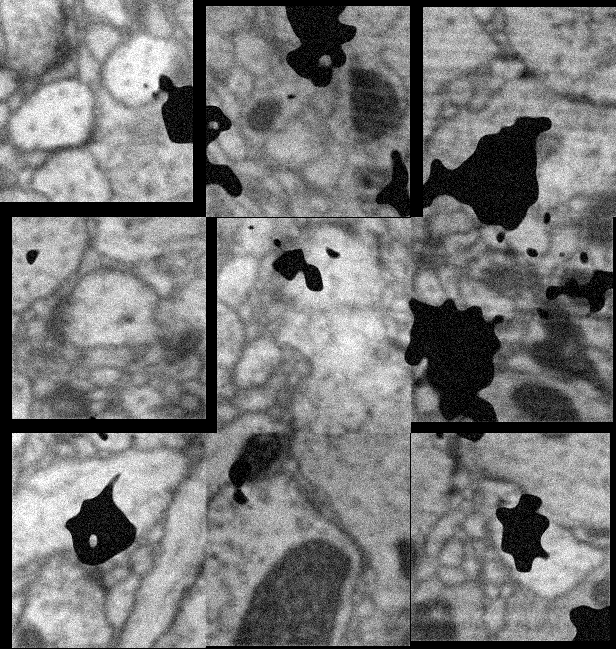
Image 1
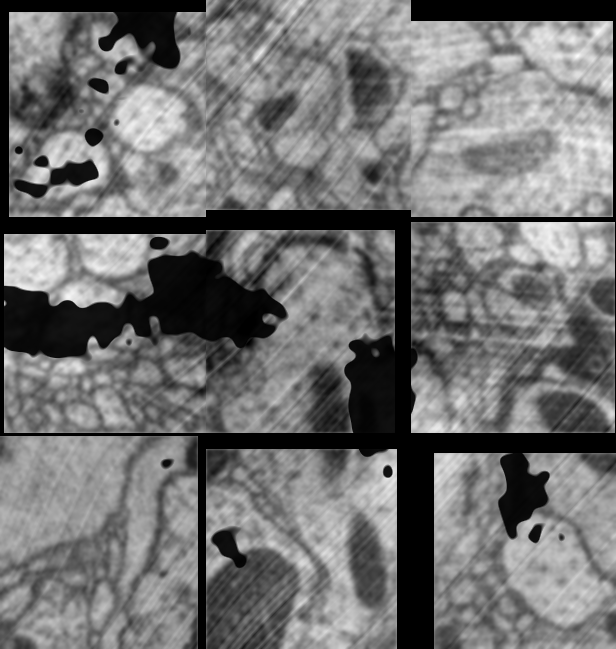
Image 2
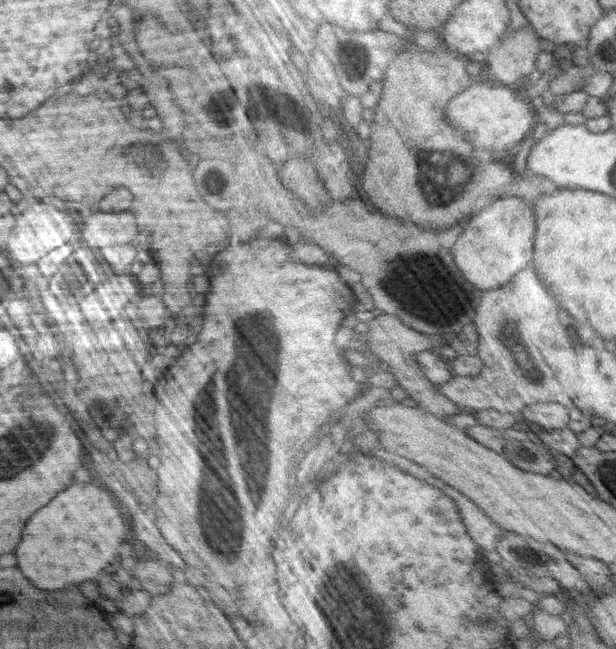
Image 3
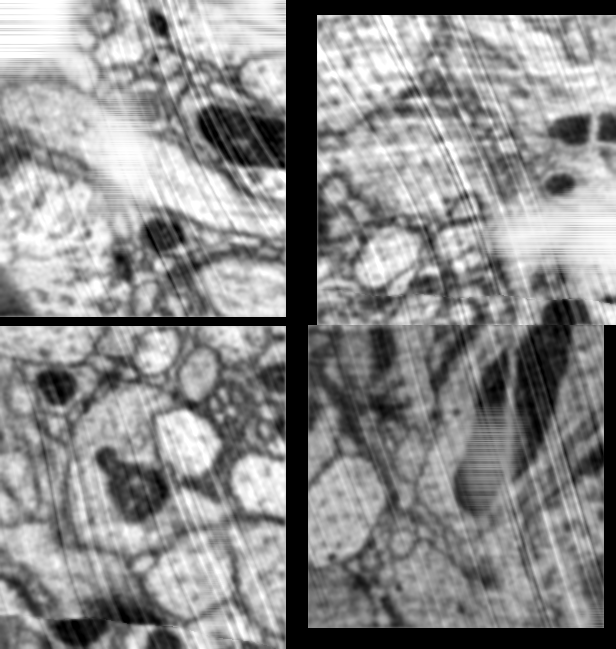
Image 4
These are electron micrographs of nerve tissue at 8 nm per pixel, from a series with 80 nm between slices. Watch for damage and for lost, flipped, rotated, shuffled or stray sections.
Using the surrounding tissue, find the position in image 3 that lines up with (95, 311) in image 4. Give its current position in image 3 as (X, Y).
(444, 622)

